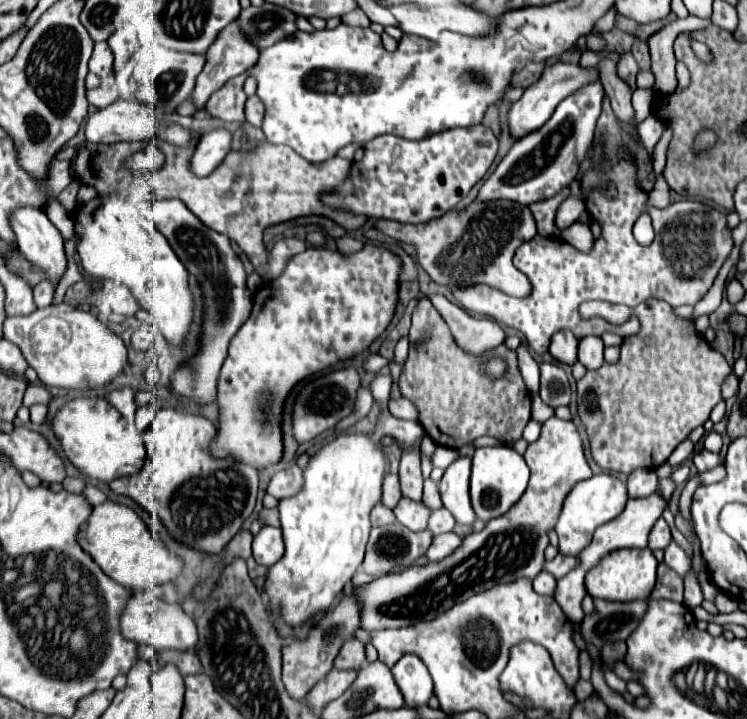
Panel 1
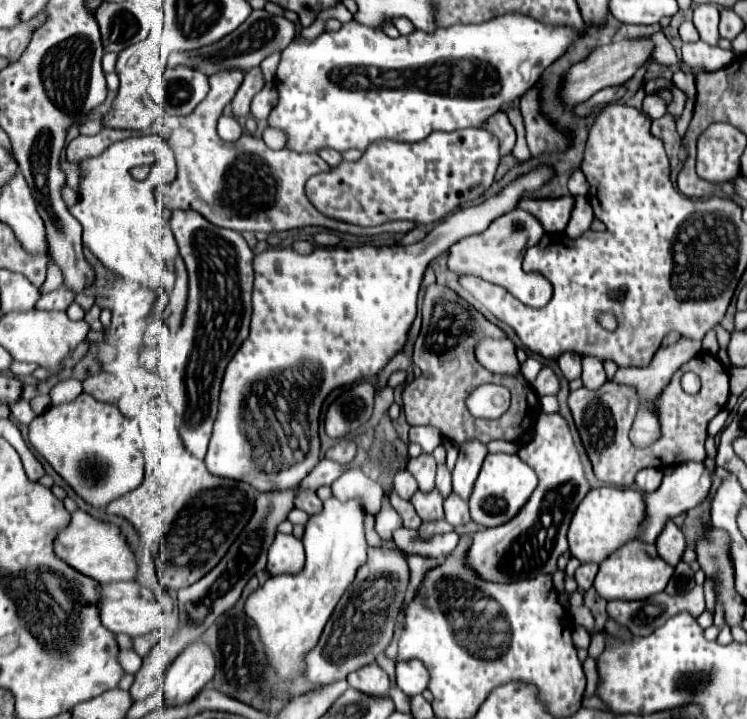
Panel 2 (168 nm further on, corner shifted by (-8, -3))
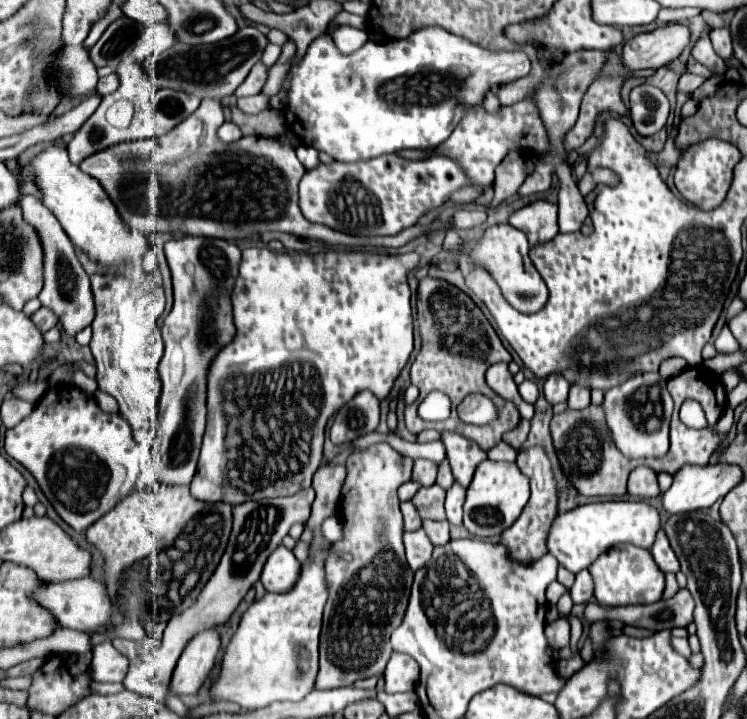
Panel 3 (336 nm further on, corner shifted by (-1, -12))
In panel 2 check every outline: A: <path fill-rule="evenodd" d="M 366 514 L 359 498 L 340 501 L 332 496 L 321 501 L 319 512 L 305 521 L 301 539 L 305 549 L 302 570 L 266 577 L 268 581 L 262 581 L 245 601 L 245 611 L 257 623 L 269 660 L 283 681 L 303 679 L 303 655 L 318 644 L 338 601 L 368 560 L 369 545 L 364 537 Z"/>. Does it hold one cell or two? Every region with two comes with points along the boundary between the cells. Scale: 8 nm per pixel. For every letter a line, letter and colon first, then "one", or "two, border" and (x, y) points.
A: one

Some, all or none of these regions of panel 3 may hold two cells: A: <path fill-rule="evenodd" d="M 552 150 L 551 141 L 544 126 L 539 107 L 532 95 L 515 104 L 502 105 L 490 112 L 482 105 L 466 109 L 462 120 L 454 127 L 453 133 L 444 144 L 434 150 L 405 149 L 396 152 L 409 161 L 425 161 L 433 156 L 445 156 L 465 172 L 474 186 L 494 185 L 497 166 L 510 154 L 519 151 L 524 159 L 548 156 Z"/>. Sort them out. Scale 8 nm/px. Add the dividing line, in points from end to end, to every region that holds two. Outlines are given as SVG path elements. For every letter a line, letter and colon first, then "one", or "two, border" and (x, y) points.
A: one

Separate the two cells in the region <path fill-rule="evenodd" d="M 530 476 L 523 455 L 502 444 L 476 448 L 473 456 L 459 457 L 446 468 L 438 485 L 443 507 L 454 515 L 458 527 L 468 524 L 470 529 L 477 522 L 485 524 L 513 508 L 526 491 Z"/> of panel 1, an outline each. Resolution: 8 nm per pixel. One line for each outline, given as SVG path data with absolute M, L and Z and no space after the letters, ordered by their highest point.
M509 445L476 448L471 456L471 478L469 481L470 501L477 522L486 522L498 518L513 508L528 487L531 472L518 451L511 450Z
M464 455L446 468L438 483L443 507L454 515L458 527L468 524L468 529L477 523L470 501L470 478L471 457Z

